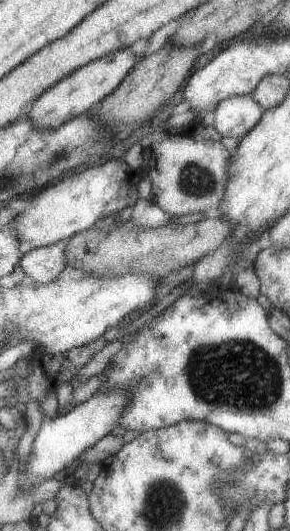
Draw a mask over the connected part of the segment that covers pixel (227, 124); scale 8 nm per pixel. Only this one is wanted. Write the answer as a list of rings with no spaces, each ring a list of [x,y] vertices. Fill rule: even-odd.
[[[249,95],[222,99],[207,117],[213,130],[220,136],[236,138],[244,136],[262,117],[260,105]]]

